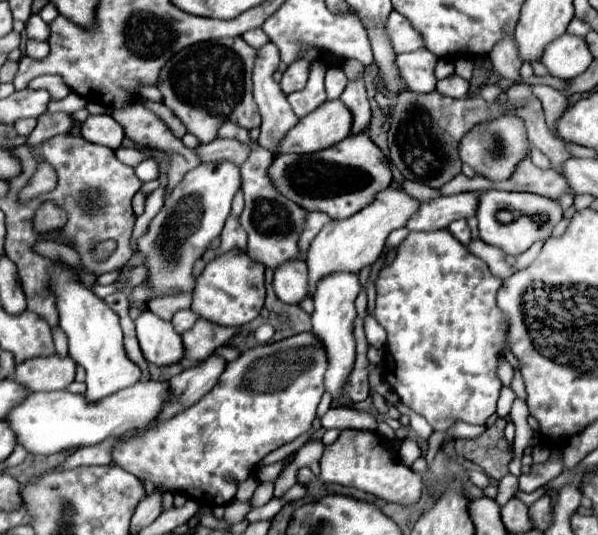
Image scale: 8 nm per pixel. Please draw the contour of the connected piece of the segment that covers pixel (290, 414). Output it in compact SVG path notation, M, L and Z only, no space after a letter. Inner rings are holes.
M299 333L277 343L243 351L239 359L227 363L219 383L199 403L177 413L177 417L155 423L141 435L117 441L113 447L113 461L141 481L151 481L155 487L183 491L187 497L209 507L227 505L235 497L237 485L251 475L253 465L257 465L277 447L291 443L311 429L317 405L323 395L325 371L325 349L313 333ZM227 475L231 475L233 481L227 481Z

